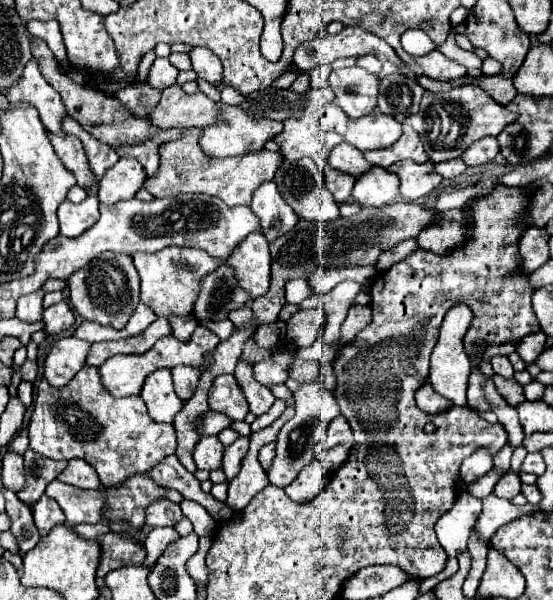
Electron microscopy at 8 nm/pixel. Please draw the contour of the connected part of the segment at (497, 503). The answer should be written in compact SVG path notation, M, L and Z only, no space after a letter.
M494 494L486 496L482 500L484 508L482 508L482 514L478 516L476 520L476 526L474 526L474 532L476 536L482 540L482 542L490 542L490 538L496 534L496 530L504 524L508 524L510 520L516 520L518 516L522 514L530 514L534 512L534 506L526 504L524 508L518 508L514 504L510 504L508 500L504 498L498 498Z

